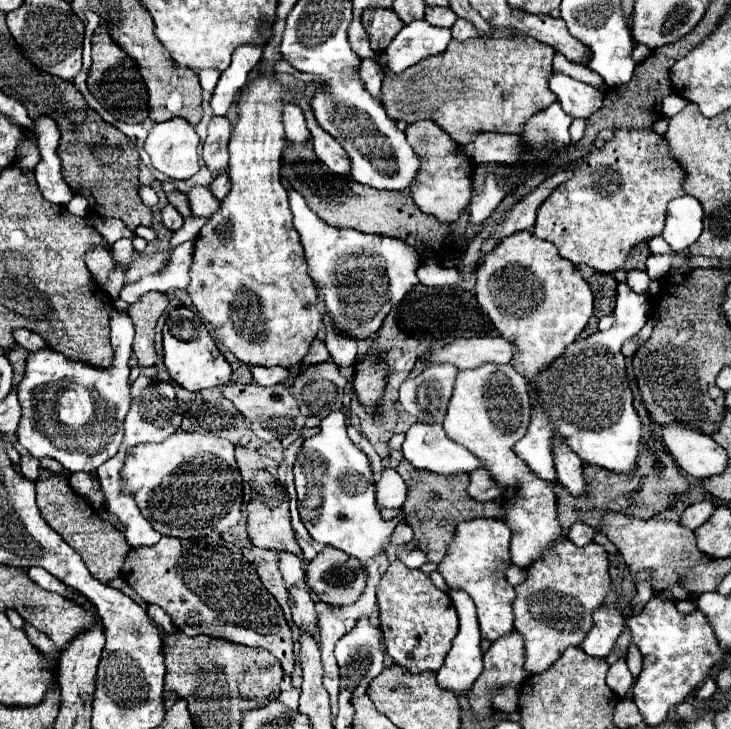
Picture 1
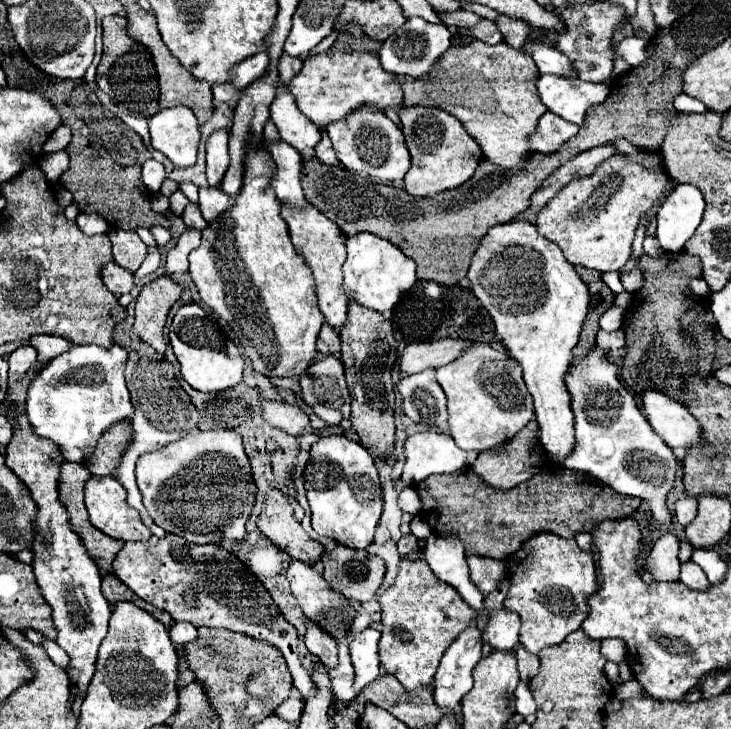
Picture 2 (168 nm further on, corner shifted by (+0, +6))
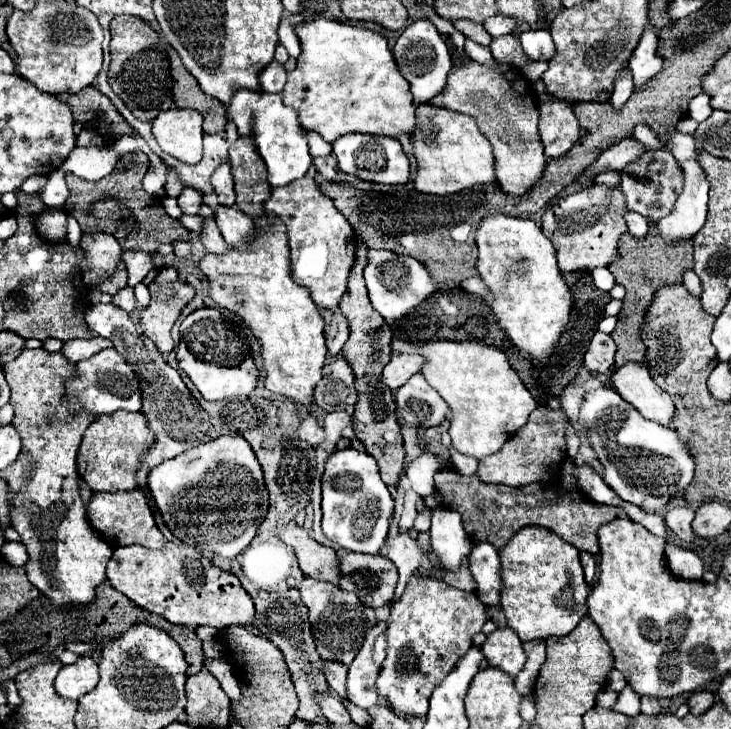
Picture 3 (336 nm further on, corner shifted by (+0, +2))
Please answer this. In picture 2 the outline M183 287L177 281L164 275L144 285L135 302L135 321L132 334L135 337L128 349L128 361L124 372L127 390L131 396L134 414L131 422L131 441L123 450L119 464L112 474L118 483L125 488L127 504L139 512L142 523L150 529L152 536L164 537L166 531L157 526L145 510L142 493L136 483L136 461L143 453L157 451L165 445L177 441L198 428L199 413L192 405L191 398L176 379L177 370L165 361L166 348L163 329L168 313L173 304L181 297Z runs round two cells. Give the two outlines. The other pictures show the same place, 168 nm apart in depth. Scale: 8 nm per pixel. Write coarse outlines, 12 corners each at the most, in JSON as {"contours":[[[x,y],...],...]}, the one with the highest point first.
{"contours":[[[164,275],[144,285],[132,334],[164,355],[163,329],[183,287]],[[135,338],[124,372],[131,441],[112,474],[152,536],[136,461],[198,428],[177,370]]]}

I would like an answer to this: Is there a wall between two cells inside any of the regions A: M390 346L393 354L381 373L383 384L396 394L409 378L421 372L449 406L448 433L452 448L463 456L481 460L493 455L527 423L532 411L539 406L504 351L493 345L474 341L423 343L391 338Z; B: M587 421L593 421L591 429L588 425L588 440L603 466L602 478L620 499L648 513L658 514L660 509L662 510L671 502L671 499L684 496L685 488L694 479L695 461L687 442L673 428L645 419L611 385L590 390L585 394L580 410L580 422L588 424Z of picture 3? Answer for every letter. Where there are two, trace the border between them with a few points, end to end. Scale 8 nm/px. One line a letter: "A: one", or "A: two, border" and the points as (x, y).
A: two, border (393, 353), (418, 354), (423, 360), (420, 365), (420, 371)
B: one

